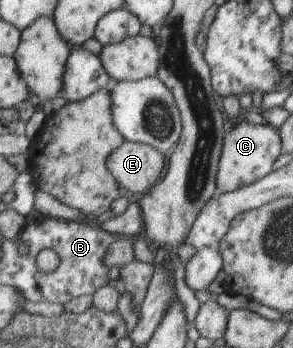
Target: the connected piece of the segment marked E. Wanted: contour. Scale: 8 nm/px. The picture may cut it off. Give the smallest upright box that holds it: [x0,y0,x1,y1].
[108,141,164,198]

